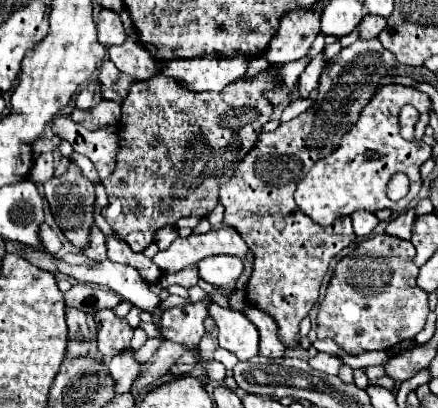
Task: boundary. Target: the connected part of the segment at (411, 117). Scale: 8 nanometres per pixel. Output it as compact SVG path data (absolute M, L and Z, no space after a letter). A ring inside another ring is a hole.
M405 105L401 108L399 114L399 124L400 124L400 135L408 140L412 141L414 138L413 128L418 121L419 113L411 105Z

